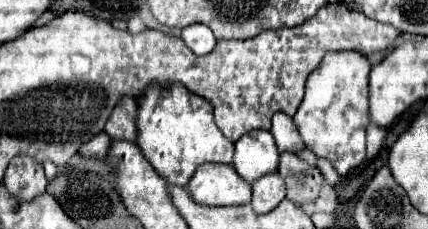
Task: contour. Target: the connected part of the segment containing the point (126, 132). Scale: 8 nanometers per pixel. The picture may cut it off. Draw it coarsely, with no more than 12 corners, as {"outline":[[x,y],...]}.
{"outline":[[124,99],[104,131],[118,141],[138,141],[138,103]]}

